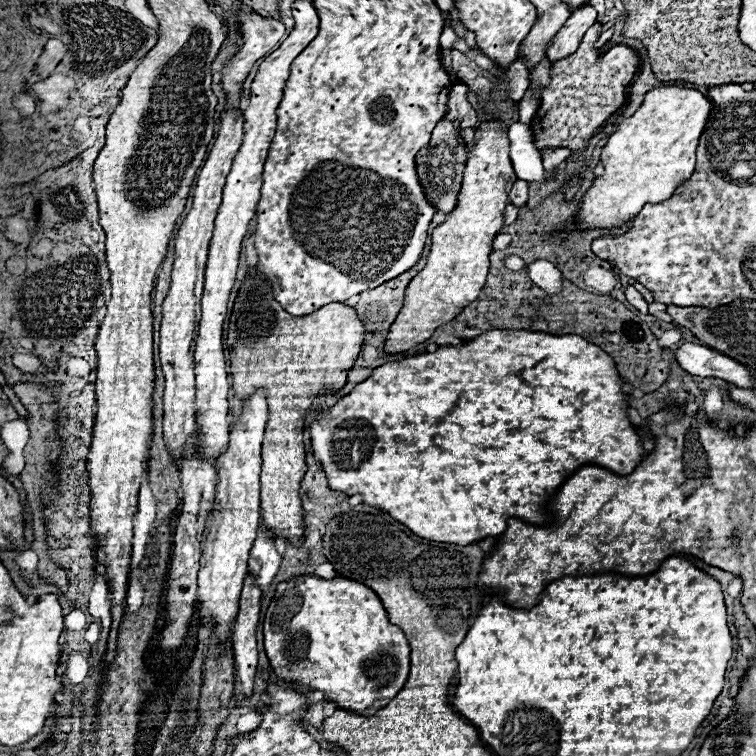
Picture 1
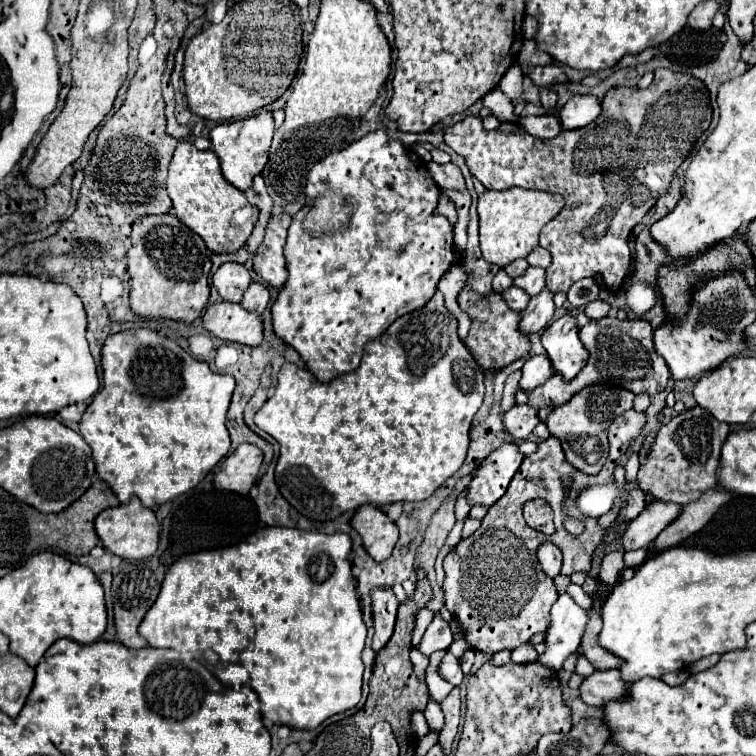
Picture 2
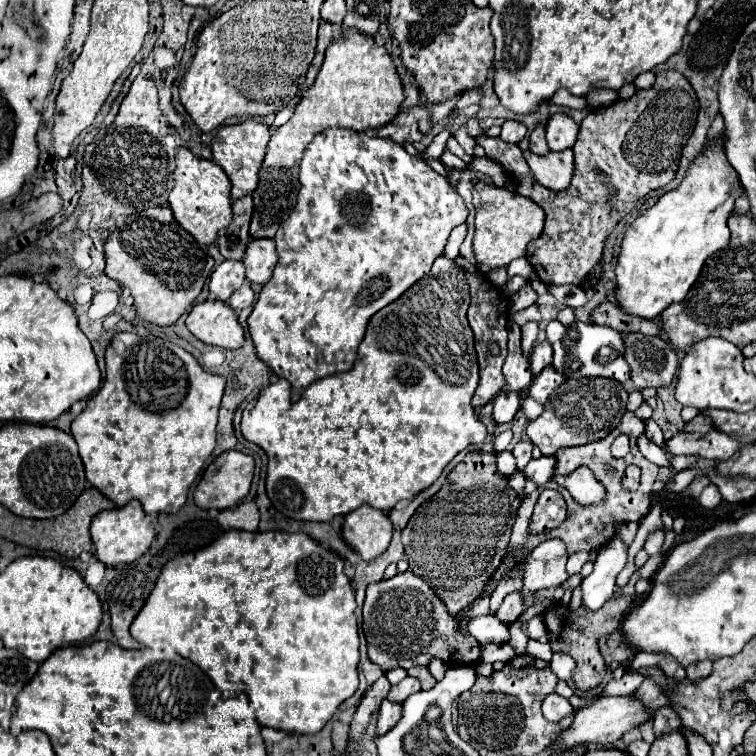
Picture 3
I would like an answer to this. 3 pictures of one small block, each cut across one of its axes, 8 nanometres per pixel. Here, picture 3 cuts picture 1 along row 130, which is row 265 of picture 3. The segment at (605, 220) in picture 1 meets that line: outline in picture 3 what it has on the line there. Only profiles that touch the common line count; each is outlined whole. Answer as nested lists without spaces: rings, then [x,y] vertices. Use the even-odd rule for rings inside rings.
[[[722,138],[708,144],[704,152],[692,162],[686,172],[686,178],[676,190],[666,192],[660,200],[640,214],[632,226],[626,230],[620,246],[620,254],[616,260],[616,302],[624,314],[638,316],[642,320],[658,318],[670,304],[686,298],[690,286],[696,282],[704,260],[720,248],[726,248],[730,242],[728,216],[734,210],[734,200],[738,198],[740,180],[736,170],[726,162]]]

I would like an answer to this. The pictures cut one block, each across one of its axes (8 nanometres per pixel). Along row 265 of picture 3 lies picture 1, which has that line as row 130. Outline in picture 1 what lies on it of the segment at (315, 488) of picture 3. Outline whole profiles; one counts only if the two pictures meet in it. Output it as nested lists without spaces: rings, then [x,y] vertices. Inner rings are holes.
[[[442,120],[440,124],[436,124],[430,144],[428,148],[422,148],[416,156],[416,170],[418,170],[418,178],[424,186],[426,198],[432,202],[432,206],[436,206],[436,210],[452,212],[458,192],[460,192],[460,184],[462,184],[462,168],[466,164],[466,144],[462,142],[462,138],[458,136],[458,126],[450,120]]]

